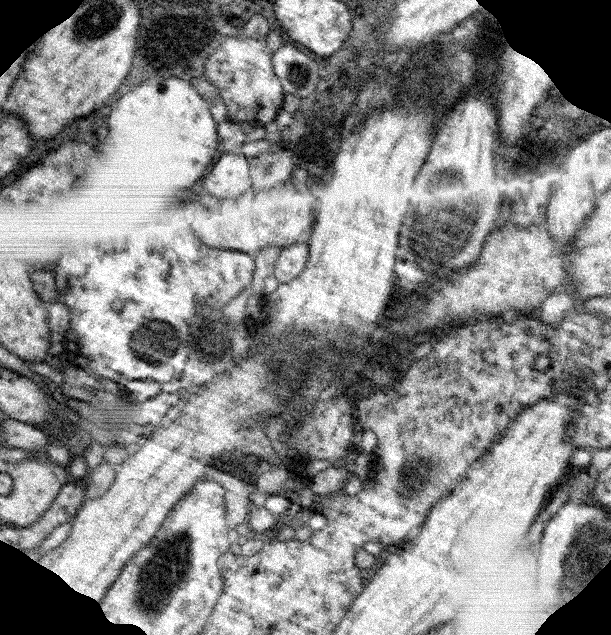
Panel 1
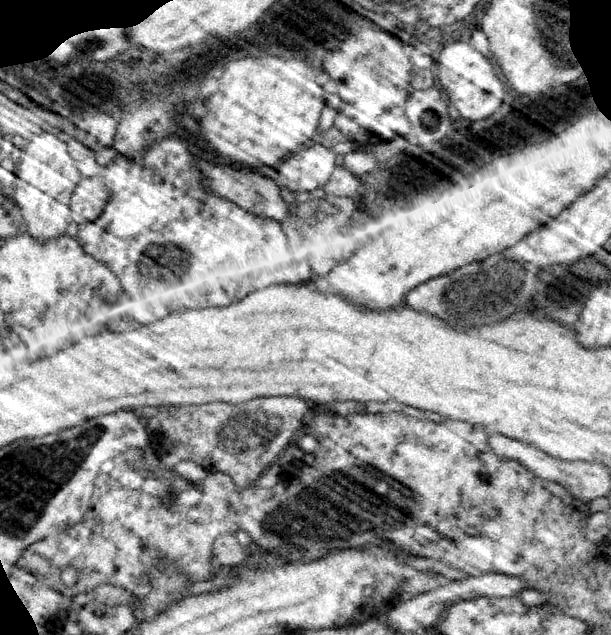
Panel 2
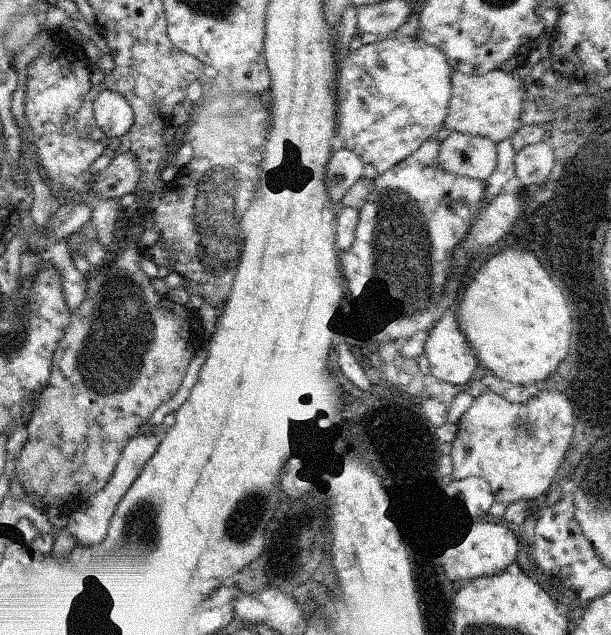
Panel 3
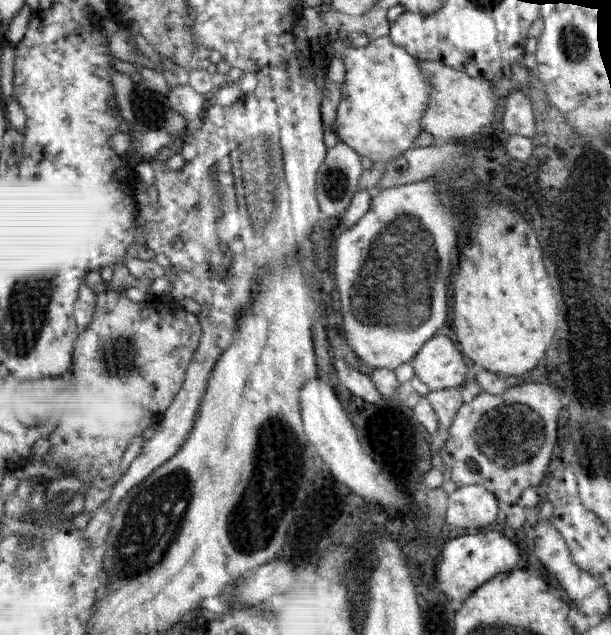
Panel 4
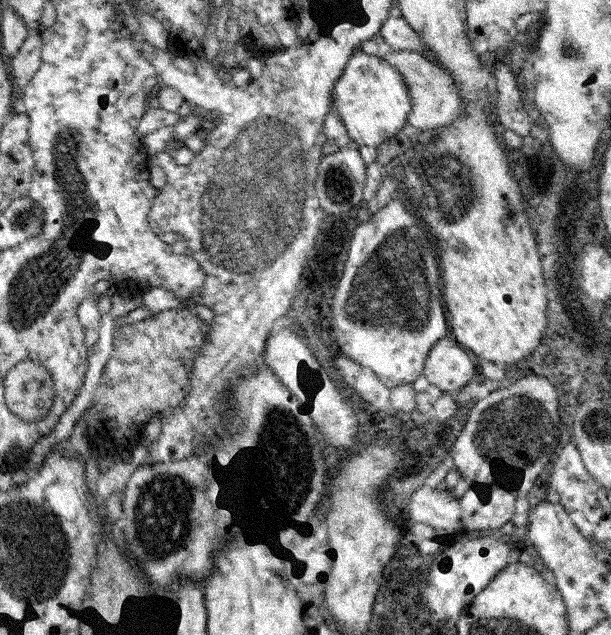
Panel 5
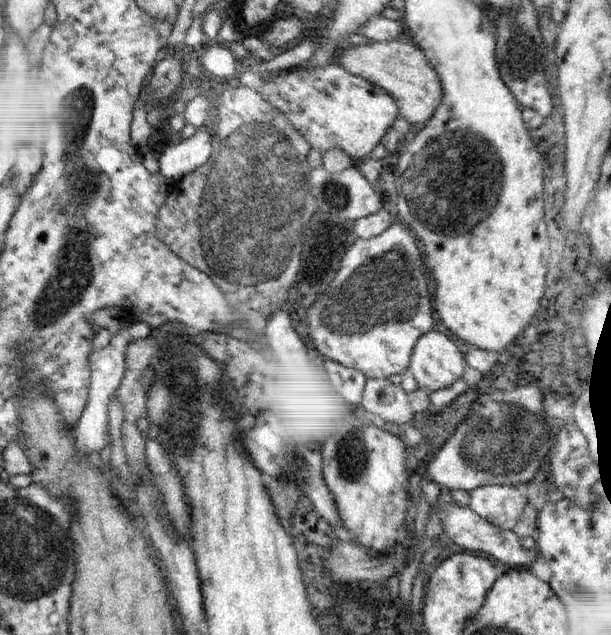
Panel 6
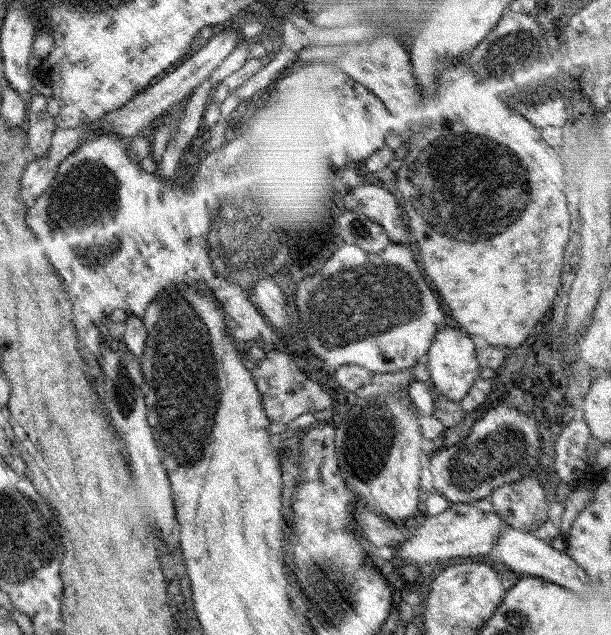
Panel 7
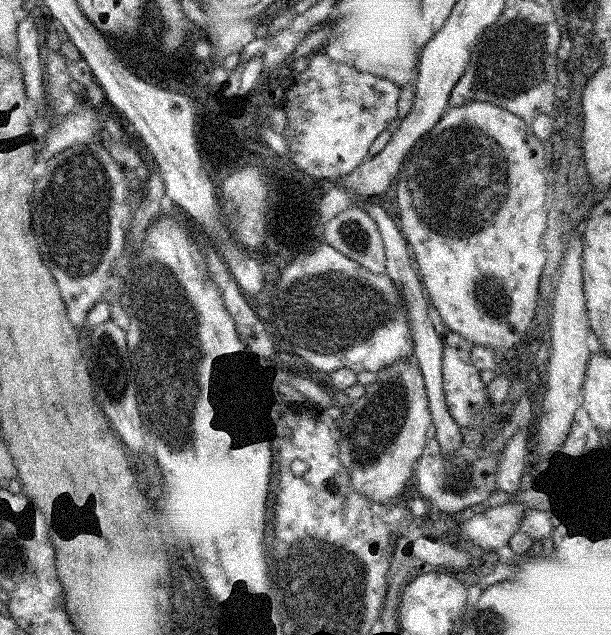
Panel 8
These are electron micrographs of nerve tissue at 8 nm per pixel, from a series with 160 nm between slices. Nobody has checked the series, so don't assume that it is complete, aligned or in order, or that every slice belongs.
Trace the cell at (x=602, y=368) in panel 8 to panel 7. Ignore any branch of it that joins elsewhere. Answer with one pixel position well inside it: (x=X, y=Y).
(x=605, y=407)

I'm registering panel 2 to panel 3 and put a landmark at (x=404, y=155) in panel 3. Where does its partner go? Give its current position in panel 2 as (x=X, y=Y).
(x=112, y=271)

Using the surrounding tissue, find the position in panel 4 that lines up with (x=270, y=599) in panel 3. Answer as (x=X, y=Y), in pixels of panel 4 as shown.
(x=270, y=602)

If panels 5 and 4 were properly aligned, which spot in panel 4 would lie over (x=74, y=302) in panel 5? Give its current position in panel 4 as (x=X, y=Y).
(x=80, y=314)

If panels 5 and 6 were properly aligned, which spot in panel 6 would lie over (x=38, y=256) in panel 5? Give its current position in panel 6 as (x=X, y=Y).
(x=36, y=271)

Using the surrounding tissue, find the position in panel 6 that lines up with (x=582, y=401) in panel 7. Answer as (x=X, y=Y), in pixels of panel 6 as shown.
(x=584, y=398)

